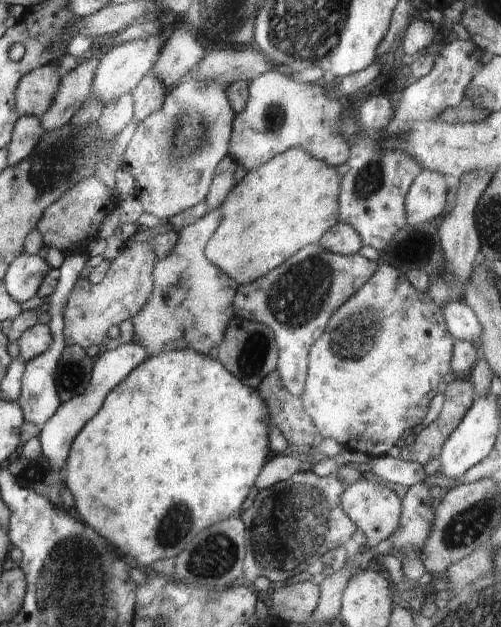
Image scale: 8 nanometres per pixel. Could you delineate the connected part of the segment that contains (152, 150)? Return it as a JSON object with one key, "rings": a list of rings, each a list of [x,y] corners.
{"rings":[[[187,76],[168,91],[158,111],[137,123],[124,161],[135,179],[136,196],[144,212],[168,221],[208,195],[218,164],[229,153],[236,113],[227,92],[228,85],[222,80]]]}

